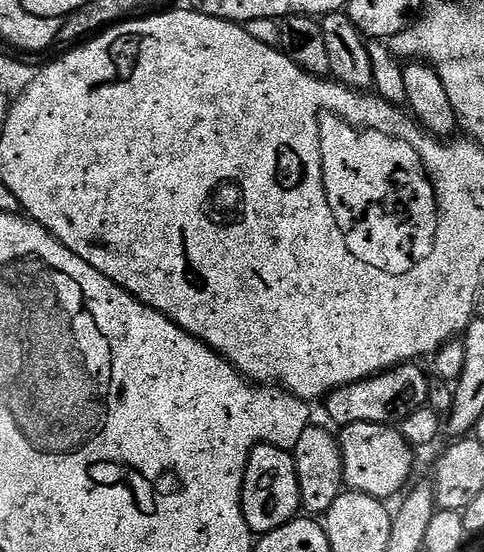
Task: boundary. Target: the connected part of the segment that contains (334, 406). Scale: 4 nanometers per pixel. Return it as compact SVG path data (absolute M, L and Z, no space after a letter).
M416 363L397 365L394 369L385 369L374 377L357 381L342 389L336 389L326 398L328 417L336 425L387 425L399 423L416 409L425 408L428 402L428 377Z

